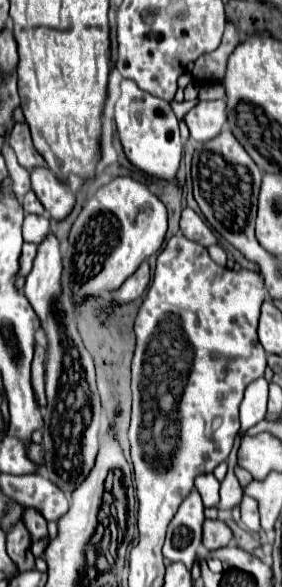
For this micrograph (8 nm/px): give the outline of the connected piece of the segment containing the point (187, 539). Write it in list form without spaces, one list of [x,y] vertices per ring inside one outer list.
[[[193,489],[187,499],[181,503],[173,521],[167,529],[167,539],[163,545],[163,555],[169,561],[179,561],[187,569],[193,567],[197,549],[201,545],[201,527],[203,527],[203,501],[197,489]]]

